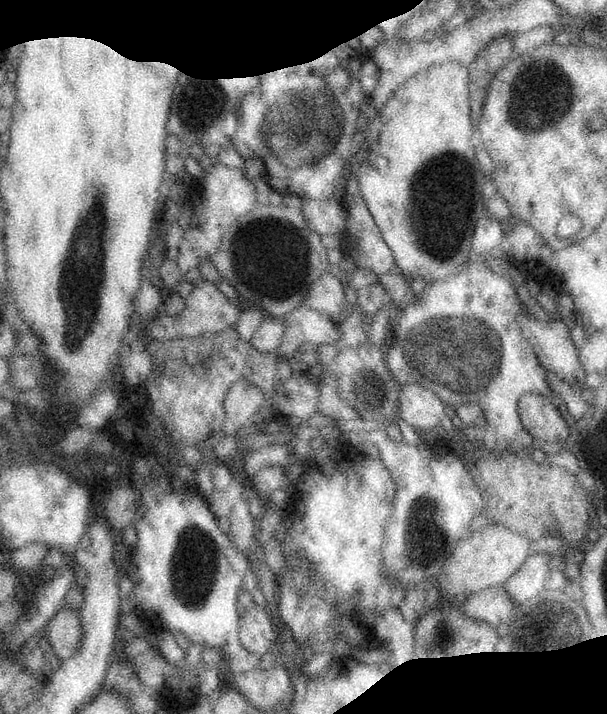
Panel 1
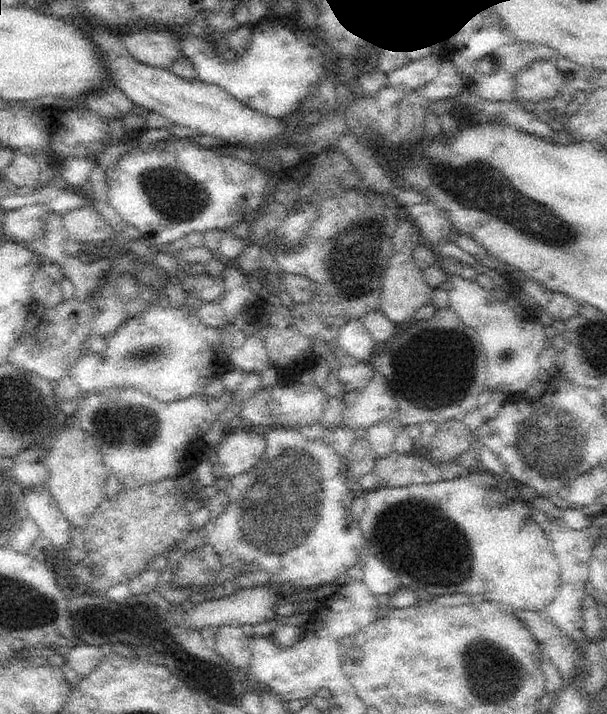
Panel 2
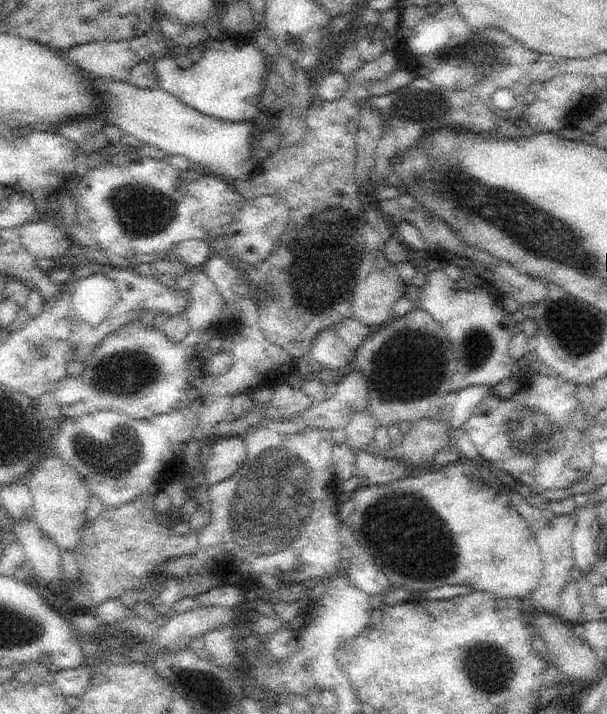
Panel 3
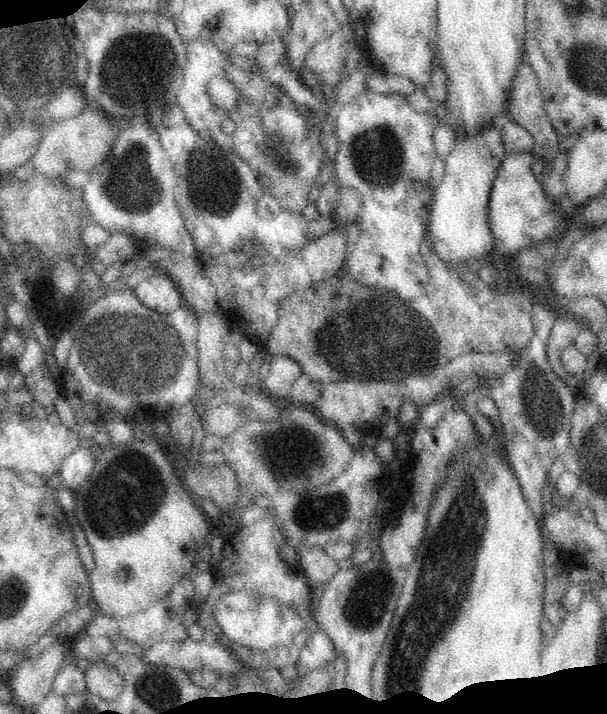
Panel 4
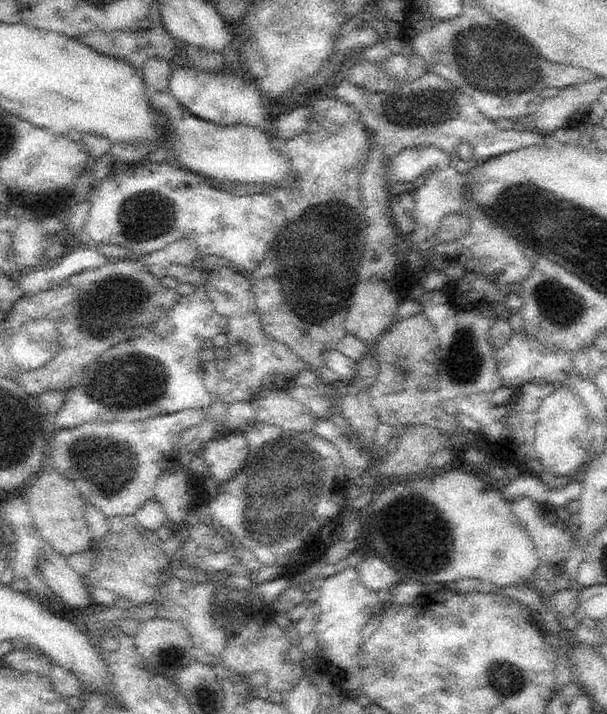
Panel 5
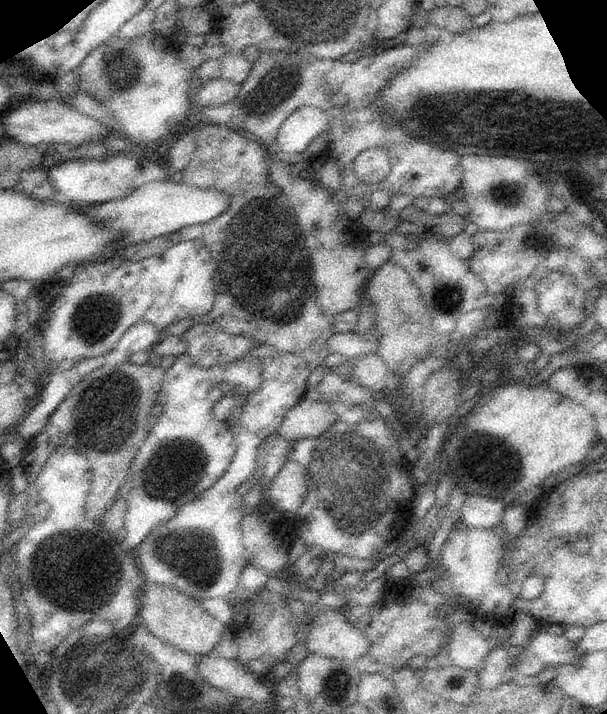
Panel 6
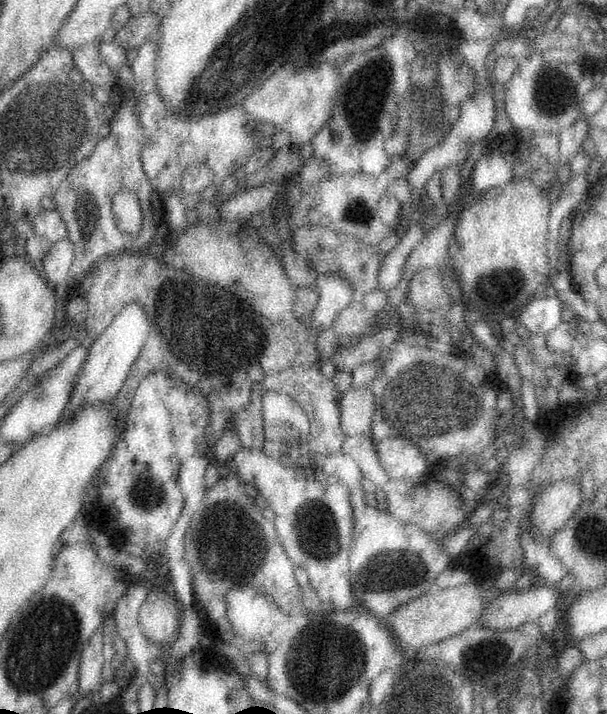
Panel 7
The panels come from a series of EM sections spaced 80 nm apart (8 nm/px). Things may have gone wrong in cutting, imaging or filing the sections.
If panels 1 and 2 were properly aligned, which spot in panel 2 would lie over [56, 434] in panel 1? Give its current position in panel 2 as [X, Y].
[345, 104]

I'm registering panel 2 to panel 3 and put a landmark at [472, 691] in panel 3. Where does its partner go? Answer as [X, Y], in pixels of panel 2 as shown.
[477, 699]

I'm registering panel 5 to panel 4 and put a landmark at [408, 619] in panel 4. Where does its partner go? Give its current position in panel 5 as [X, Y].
[589, 269]

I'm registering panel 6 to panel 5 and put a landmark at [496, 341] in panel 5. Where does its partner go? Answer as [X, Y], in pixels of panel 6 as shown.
[469, 252]

